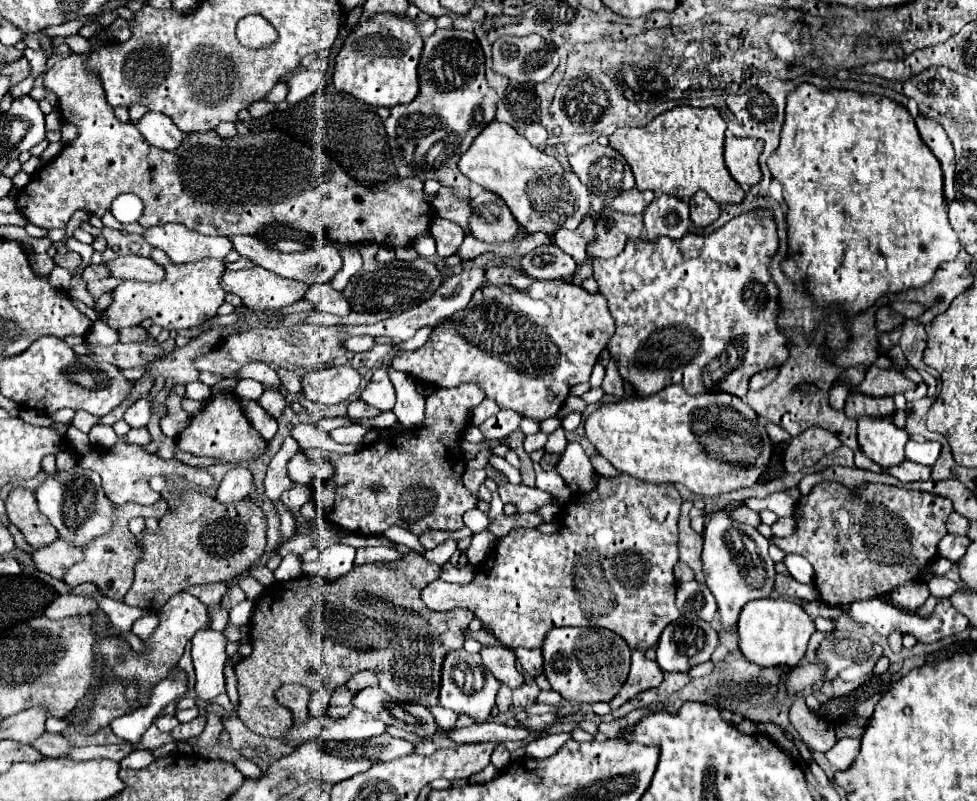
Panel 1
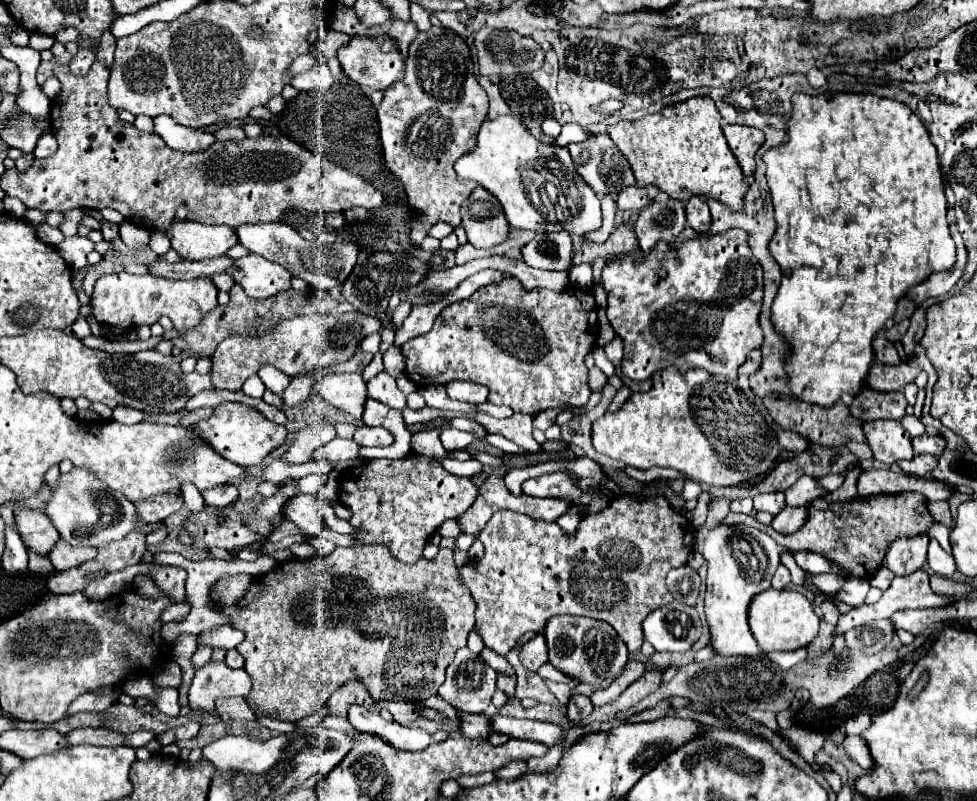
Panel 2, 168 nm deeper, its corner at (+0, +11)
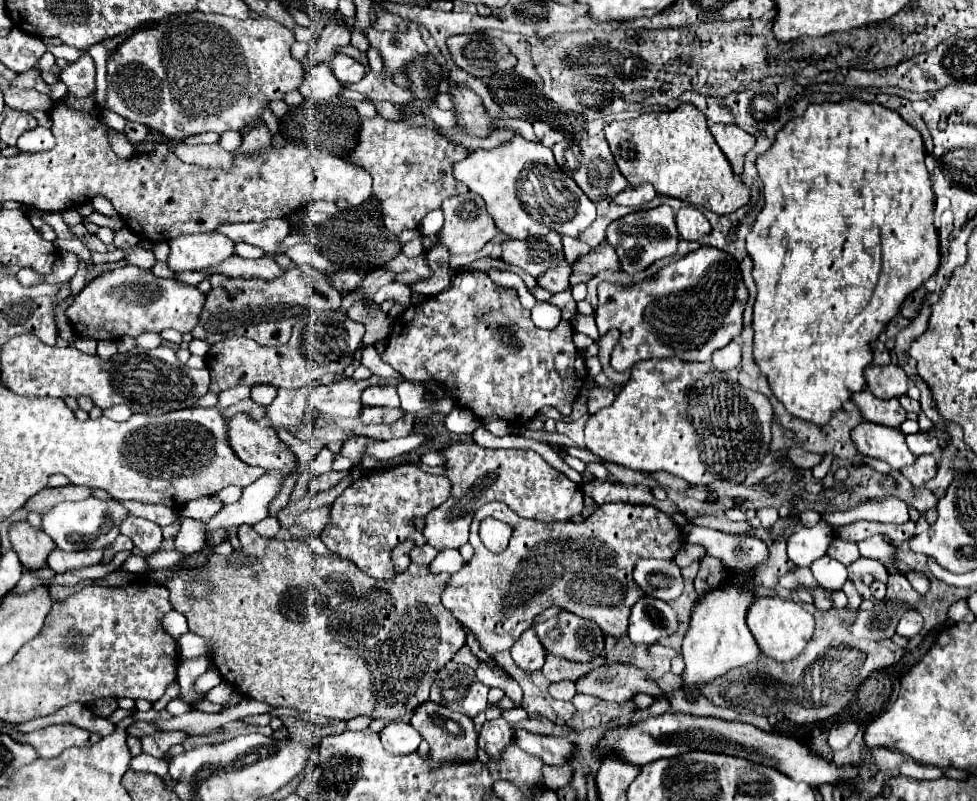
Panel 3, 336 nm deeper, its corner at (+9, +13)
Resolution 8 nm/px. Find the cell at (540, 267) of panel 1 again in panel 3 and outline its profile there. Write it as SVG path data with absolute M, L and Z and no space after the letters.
M552 231L546 237L532 237L522 241L508 239L502 243L500 259L508 265L524 269L532 277L540 277L544 271L564 263L560 235Z

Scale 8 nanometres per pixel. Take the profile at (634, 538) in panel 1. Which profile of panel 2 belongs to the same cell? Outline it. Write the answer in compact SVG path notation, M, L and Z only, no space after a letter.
M665 495L657 497L615 497L599 513L587 513L579 521L575 533L565 533L557 523L537 521L513 511L497 511L487 527L479 533L485 555L459 567L463 585L469 585L475 599L477 631L483 643L505 655L517 645L517 639L531 631L543 633L545 623L555 615L583 615L607 621L625 641L629 653L639 653L643 645L641 621L661 605L673 601L665 577L671 569L687 563L693 551L693 527L681 513L673 511Z

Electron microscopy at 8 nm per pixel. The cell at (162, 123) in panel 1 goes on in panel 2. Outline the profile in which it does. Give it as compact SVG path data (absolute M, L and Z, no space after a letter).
M161 115L161 117L153 117L153 129L155 133L173 149L179 151L199 151L199 149L207 149L209 145L213 145L215 137L203 129L189 129L185 125L179 125L177 121L173 121L169 115Z

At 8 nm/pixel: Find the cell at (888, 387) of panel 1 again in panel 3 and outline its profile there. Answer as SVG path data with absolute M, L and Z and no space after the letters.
M870 365L864 371L868 391L878 399L892 399L902 397L908 391L908 377L898 365L876 367Z

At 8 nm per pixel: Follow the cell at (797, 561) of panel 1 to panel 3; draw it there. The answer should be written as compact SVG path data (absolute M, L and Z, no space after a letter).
M828 555L816 559L810 569L812 569L816 581L822 587L826 587L826 589L840 591L842 585L844 585L844 581L848 579L848 569L840 561L836 561L836 559L828 557Z

